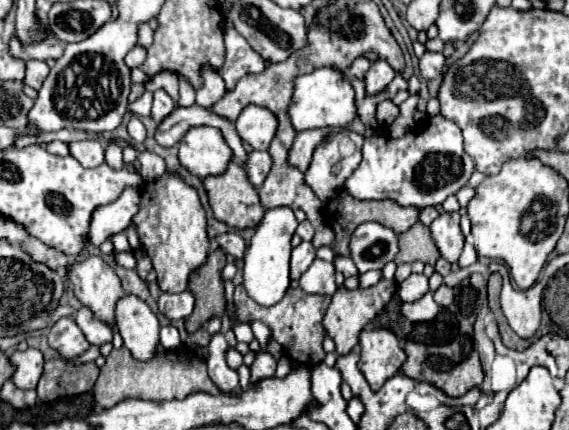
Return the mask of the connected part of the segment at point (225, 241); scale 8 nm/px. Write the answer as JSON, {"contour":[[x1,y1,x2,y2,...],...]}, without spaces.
{"contour":[[238,233,218,235,218,237,216,237,216,243,218,243,218,247,220,247,224,253,232,255,234,259,244,259,244,251,248,249,248,247,246,247,246,241,244,241]]}

